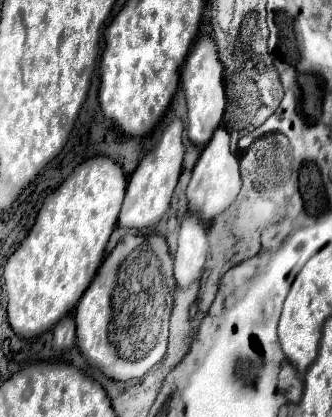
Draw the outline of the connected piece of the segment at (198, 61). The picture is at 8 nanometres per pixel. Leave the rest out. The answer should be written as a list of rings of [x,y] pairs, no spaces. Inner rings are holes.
[[[199,38],[187,56],[185,66],[181,68],[181,86],[187,98],[189,110],[189,140],[193,144],[205,146],[213,132],[219,128],[219,122],[225,112],[225,88],[223,88],[223,64],[217,56],[217,46],[211,38]]]

